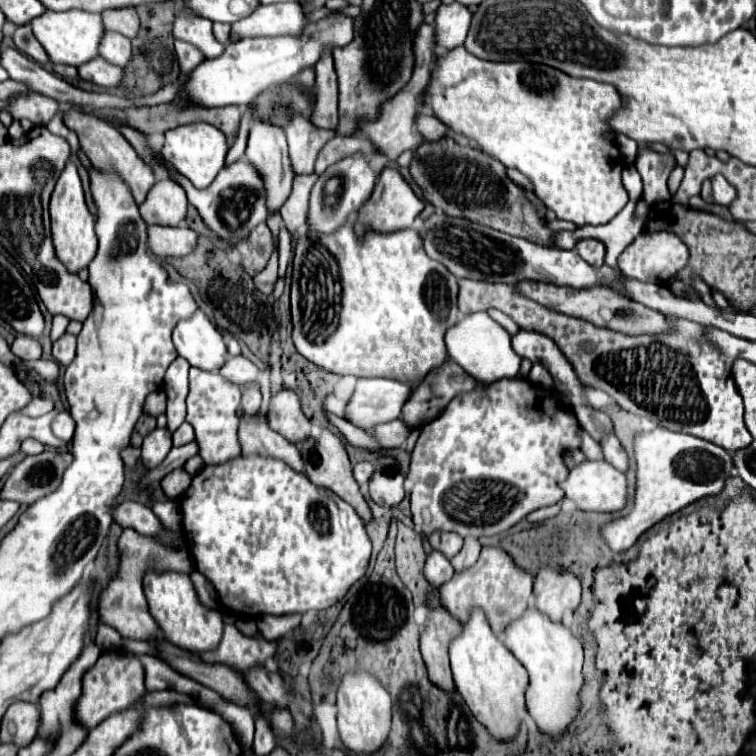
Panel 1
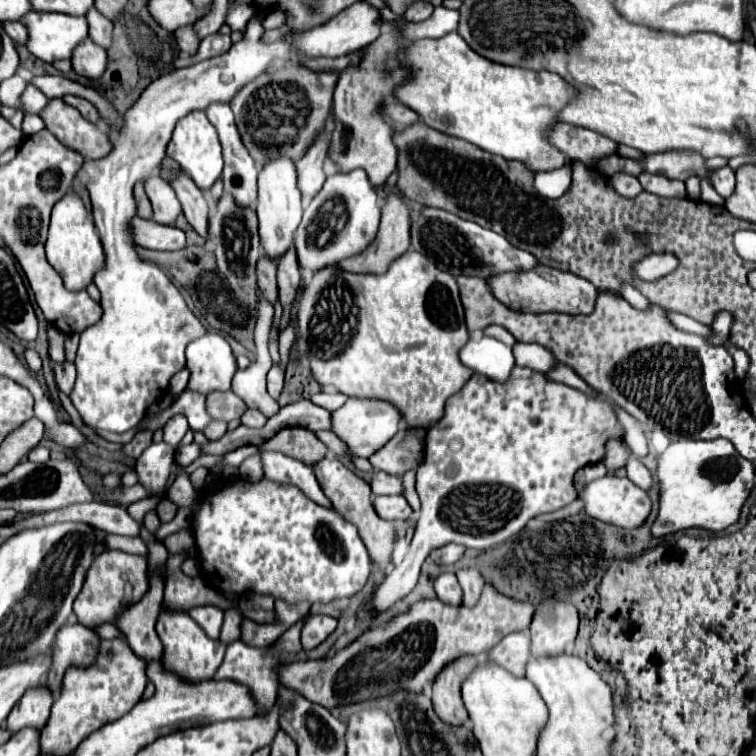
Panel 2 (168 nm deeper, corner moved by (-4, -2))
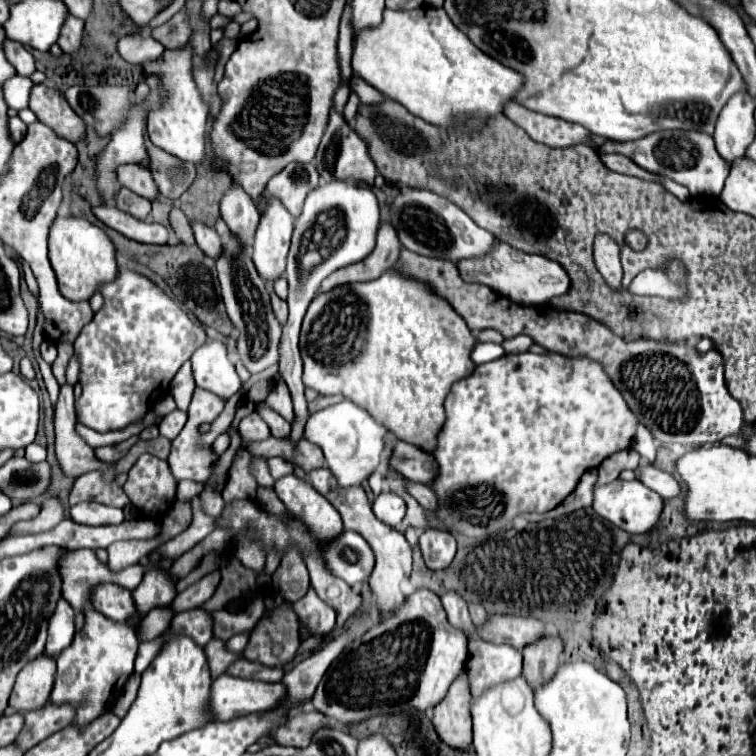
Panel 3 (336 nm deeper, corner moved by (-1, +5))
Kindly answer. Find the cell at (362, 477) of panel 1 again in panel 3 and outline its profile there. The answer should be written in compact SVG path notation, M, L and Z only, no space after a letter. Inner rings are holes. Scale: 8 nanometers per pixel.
M409 480L409 486L407 490L411 492L411 496L415 496L415 500L427 510L427 512L435 512L435 506L439 504L439 500L435 498L433 490L429 486L423 486L423 484L417 484L417 482L411 482Z

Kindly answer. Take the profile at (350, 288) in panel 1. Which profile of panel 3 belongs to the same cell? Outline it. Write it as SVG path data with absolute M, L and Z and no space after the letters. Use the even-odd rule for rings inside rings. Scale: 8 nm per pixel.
M391 268L377 280L339 286L327 294L315 296L305 314L299 342L305 368L303 384L317 394L343 394L365 408L379 424L393 432L397 440L405 438L403 442L411 442L431 454L437 446L437 434L445 424L443 402L451 386L475 370L471 360L475 342L465 320L449 302L433 294L423 282L403 278Z

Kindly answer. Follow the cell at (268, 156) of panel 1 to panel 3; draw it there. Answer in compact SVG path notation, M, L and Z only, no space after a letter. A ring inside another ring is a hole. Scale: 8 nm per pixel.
M271 200L265 208L253 246L253 262L259 276L273 284L285 274L285 260L293 232L293 216L279 200Z

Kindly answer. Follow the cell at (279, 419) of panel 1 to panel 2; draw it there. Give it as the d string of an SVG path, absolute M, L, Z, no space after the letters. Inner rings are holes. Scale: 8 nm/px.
M304 427L280 429L262 447L282 451L282 453L286 453L290 457L296 457L296 459L304 461L306 465L314 465L328 451L328 447L316 437L316 433L312 433L310 429L304 429Z

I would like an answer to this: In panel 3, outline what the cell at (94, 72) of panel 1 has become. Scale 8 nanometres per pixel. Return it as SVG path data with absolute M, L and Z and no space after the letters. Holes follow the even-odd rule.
M67 16L67 22L63 24L63 30L59 34L59 46L63 52L71 54L75 50L79 50L81 46L81 38L83 38L83 20L75 18L75 16Z

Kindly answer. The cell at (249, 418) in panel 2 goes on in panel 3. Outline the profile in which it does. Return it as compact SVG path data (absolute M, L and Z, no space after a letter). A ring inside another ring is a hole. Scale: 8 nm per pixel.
M251 412L239 422L239 434L241 434L241 448L245 450L251 442L267 440L271 436L271 430L257 412Z

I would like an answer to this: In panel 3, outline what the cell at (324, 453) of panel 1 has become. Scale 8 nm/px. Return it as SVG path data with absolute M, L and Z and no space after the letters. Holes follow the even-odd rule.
M319 468L319 470L309 472L309 482L311 482L311 486L315 486L315 490L319 490L319 494L323 494L323 498L327 498L335 506L335 510L343 518L345 528L361 534L369 542L369 546L373 548L377 564L375 564L375 570L369 578L371 592L373 592L375 602L379 606L381 620L391 618L391 614L395 614L397 608L403 606L403 602L407 600L407 596L401 590L403 580L407 580L409 574L411 574L411 548L409 548L405 536L401 532L397 532L395 528L391 528L391 526L387 526L387 524L383 524L381 520L375 518L375 514L371 510L371 504L365 496L365 490L361 486L341 488L327 468Z

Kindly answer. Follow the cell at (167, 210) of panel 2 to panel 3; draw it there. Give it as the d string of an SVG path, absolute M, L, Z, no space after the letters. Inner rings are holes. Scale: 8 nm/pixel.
M139 164L119 166L119 184L143 198L149 198L149 200L157 198L157 186L153 182L151 172L147 168L141 168Z

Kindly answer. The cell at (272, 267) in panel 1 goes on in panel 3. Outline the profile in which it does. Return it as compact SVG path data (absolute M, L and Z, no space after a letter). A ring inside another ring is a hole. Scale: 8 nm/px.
M261 408L259 414L261 414L261 418L269 424L271 434L273 434L275 438L287 438L287 436L289 436L291 424L289 424L285 418L281 418L277 412L273 412L271 408Z

